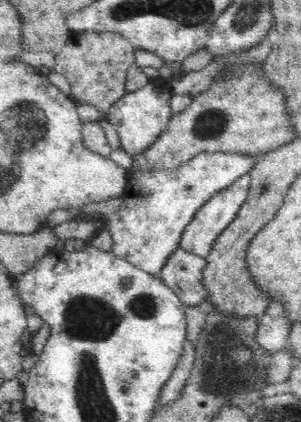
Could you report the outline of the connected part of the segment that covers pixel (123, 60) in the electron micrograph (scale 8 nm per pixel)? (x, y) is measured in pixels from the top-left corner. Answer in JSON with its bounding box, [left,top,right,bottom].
[54,31,135,112]

